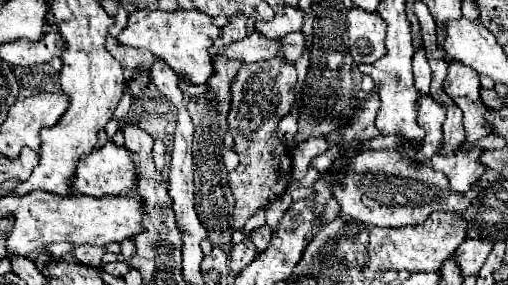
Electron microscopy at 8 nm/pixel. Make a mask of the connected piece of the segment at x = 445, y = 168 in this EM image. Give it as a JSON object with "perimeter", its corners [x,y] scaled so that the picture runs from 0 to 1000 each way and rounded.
{"perimeter":[[[902,523],[894,544],[854,544],[850,586],[886,628],[894,670],[921,670],[953,607],[949,572],[941,572],[945,544],[945,523]]]}

